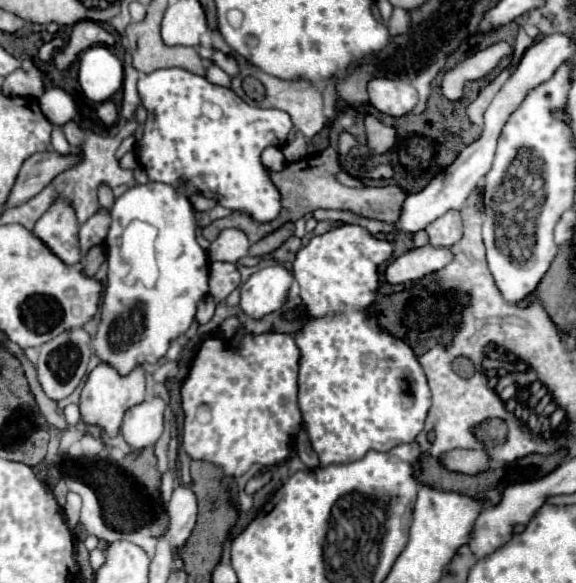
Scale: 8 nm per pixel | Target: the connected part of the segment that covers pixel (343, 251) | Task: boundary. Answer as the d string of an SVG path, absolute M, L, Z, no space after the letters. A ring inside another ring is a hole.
M342 224L320 236L312 236L292 262L300 298L308 312L308 320L294 334L300 350L298 404L312 448L320 456L320 466L356 462L364 458L368 450L388 452L396 444L414 442L424 428L430 408L426 374L412 348L404 340L384 332L370 310L380 298L378 268L392 256L392 252L394 242L378 238L358 224Z

